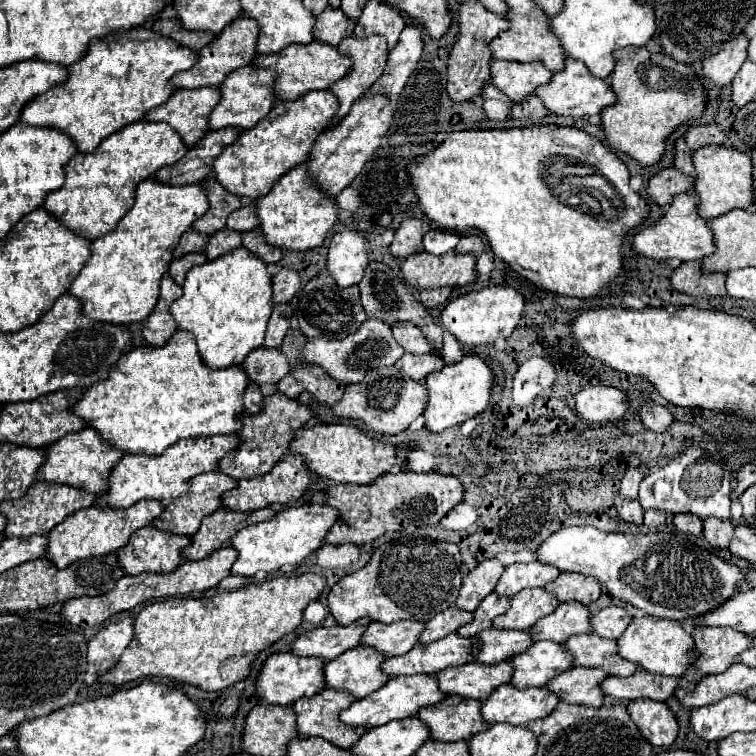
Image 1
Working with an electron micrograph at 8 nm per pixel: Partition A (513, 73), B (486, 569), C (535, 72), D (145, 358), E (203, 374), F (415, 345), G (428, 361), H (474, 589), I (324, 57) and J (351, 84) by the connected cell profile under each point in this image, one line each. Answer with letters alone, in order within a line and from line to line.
A C
B H
D E
F
G
I
J

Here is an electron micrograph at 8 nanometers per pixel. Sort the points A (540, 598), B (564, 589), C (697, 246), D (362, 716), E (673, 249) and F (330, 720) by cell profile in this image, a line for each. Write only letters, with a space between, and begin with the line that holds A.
A
B
C E
D
F

